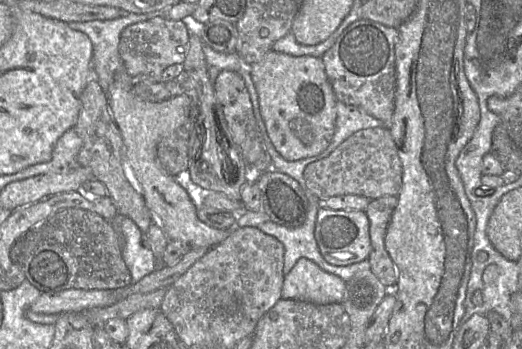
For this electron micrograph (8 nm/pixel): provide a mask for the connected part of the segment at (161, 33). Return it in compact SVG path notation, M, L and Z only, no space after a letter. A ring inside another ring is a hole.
M155 17L124 29L119 51L124 67L134 80L160 82L162 72L171 65L182 65L188 52L189 33L182 20Z

